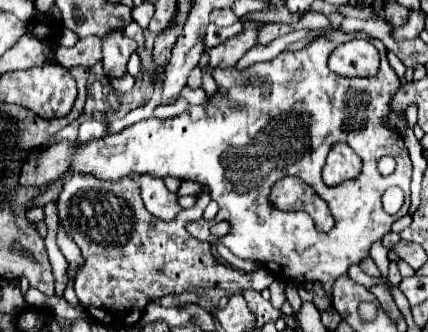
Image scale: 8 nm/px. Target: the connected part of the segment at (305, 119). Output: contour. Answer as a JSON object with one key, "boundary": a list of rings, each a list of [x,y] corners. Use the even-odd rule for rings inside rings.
{"boundary":[[[328,31],[319,40],[309,44],[301,52],[283,52],[271,62],[255,64],[247,72],[235,70],[217,70],[213,74],[215,82],[219,84],[221,92],[213,96],[213,104],[205,110],[201,106],[189,106],[181,116],[171,118],[169,122],[161,122],[161,118],[147,118],[141,120],[121,132],[107,134],[101,140],[91,140],[87,144],[71,144],[71,142],[59,142],[49,148],[37,148],[21,164],[19,172],[19,182],[23,186],[37,186],[43,188],[55,180],[61,178],[61,174],[71,172],[71,174],[89,174],[99,180],[123,180],[129,176],[137,174],[149,174],[155,178],[165,178],[165,176],[175,176],[181,180],[197,180],[205,188],[209,188],[211,198],[219,204],[219,214],[213,222],[229,222],[231,230],[223,238],[215,238],[209,232],[211,222],[207,224],[205,220],[189,224],[189,232],[205,242],[219,242],[227,246],[235,256],[245,258],[245,260],[255,260],[263,264],[271,274],[277,274],[277,280],[289,278],[297,280],[299,284],[303,282],[319,282],[327,296],[331,298],[333,284],[339,276],[345,276],[349,266],[359,264],[363,258],[369,256],[369,248],[373,242],[381,240],[389,230],[395,220],[407,214],[407,208],[411,204],[409,200],[409,184],[411,184],[411,160],[409,152],[403,144],[403,138],[389,130],[383,122],[385,114],[389,114],[389,98],[393,96],[393,90],[401,86],[395,70],[391,68],[387,60],[387,50],[381,50],[381,66],[377,72],[377,84],[373,84],[375,94],[359,94],[355,88],[350,88],[351,79],[337,76],[327,68],[327,58],[333,50],[355,37],[357,32],[343,33],[341,31]],[[333,142],[347,142],[354,152],[359,154],[363,160],[361,174],[355,180],[343,182],[339,186],[327,186],[323,184],[321,170],[323,170],[323,158],[329,152],[329,146]],[[381,156],[393,156],[397,162],[397,168],[389,176],[381,176],[377,170],[377,162]],[[267,172],[293,172],[289,176],[299,176],[307,184],[313,186],[313,190],[327,202],[335,224],[329,232],[319,232],[311,223],[311,216],[305,212],[281,212],[281,210],[271,210],[271,204],[267,200],[271,186],[271,176]],[[389,186],[399,186],[405,192],[405,204],[403,208],[395,214],[389,216],[385,214],[381,206],[381,194]]]}

